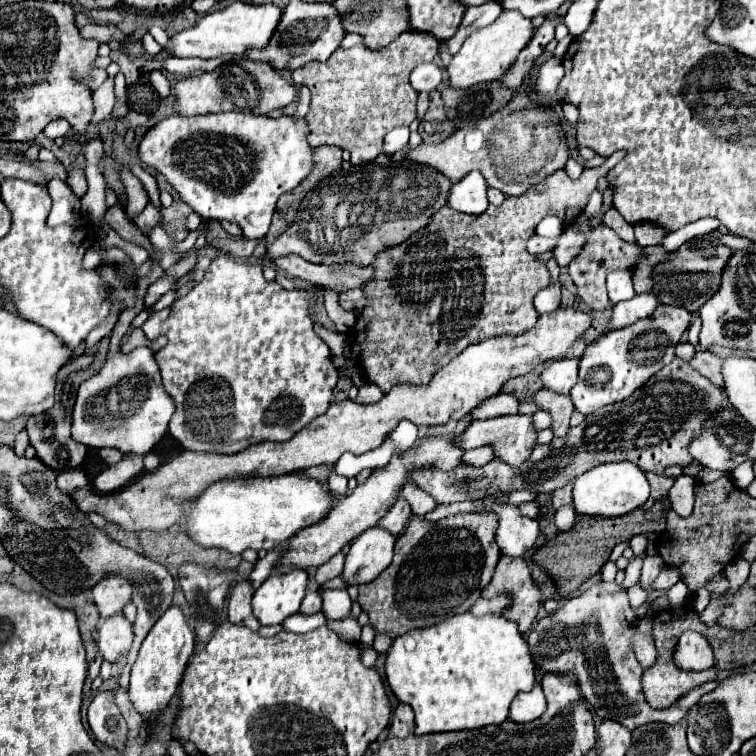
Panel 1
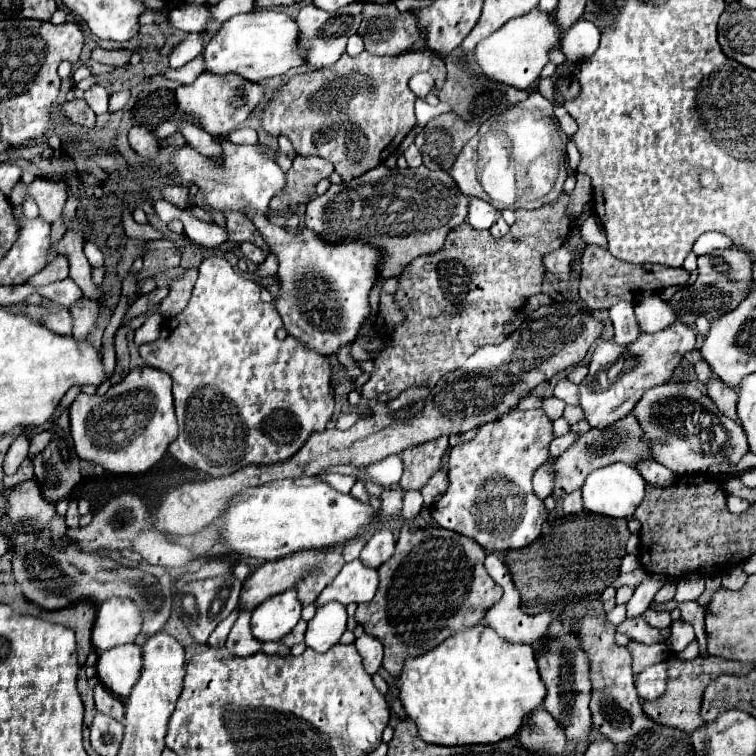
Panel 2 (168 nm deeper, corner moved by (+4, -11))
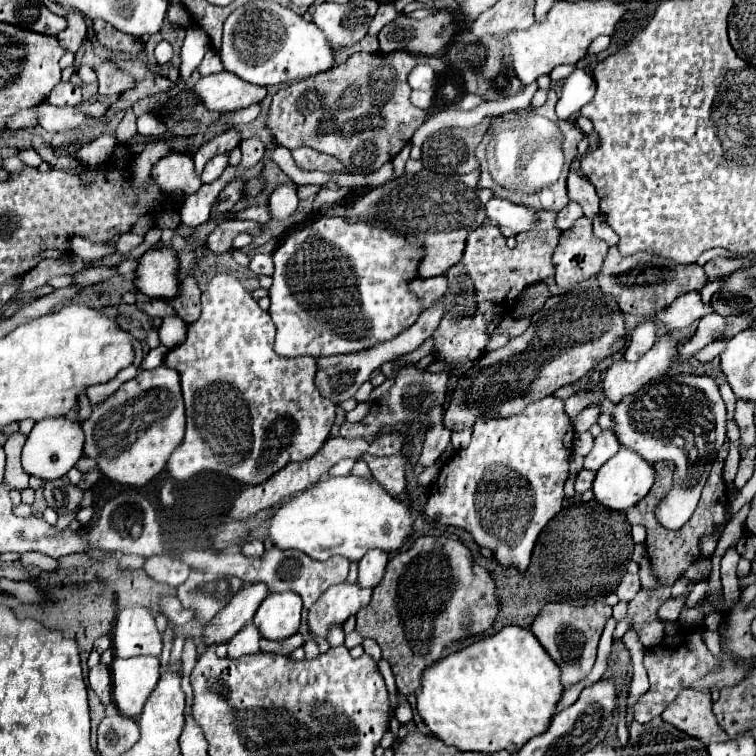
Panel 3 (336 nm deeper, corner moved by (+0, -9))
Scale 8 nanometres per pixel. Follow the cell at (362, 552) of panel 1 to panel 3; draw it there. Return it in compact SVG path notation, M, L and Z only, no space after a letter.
M339 583L325 591L309 609L309 633L325 639L329 629L343 625L349 617L357 615L359 609L369 605L373 589L361 589L359 585Z

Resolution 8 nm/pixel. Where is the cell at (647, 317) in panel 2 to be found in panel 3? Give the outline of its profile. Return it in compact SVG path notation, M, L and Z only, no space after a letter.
M685 293L679 299L675 299L667 309L659 311L655 317L661 319L671 331L683 331L693 327L695 321L701 317L715 313L711 305L705 305L699 293Z

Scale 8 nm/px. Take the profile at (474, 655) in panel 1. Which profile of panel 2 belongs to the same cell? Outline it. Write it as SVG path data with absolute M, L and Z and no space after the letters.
M483 623L457 631L425 655L407 659L399 675L401 705L407 717L415 721L421 739L431 745L497 743L499 739L513 737L519 731L523 717L543 703L545 693L547 691L537 671L533 647L503 641L491 627Z

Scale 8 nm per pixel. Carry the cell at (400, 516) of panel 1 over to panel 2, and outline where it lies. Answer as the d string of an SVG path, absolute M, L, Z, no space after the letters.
M381 527L363 547L361 551L361 561L369 567L379 567L381 563L385 563L395 551L395 537L391 533L389 527Z

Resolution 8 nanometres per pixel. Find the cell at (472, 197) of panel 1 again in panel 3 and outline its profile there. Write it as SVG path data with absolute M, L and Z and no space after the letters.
M495 197L487 203L487 217L491 219L491 223L499 225L499 227L509 227L515 233L533 229L537 223L537 211L525 205L515 205L507 199Z

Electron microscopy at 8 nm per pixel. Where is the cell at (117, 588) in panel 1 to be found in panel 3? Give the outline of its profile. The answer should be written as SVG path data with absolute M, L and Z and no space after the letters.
M125 607L117 613L113 629L113 647L115 655L129 659L137 655L161 655L163 637L155 627L151 611L145 607Z

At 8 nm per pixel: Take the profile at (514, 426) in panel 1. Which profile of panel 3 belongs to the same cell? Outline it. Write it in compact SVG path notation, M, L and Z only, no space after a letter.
M553 395L529 403L521 413L509 417L479 417L473 425L471 443L461 449L439 473L431 487L431 495L425 505L425 513L441 523L461 527L479 547L493 551L499 565L515 567L517 571L527 571L531 561L531 551L543 527L563 509L565 481L569 477L569 457L573 453L575 429L565 413L563 399Z

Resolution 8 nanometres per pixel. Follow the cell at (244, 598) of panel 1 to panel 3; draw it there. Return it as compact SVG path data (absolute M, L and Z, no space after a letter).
M253 623L245 625L229 643L229 653L227 657L229 659L239 659L243 655L253 655L259 651L259 639L261 639L261 633L257 631L257 627Z

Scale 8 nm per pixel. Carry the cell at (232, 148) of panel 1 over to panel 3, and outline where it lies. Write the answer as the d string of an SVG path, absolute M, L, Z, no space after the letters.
M257 253L251 263L249 263L249 269L257 275L273 275L273 261L269 255L261 255Z

